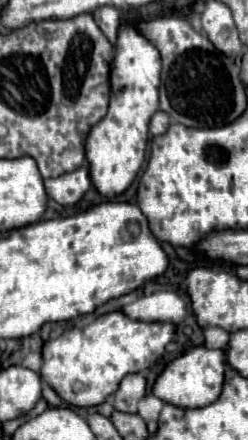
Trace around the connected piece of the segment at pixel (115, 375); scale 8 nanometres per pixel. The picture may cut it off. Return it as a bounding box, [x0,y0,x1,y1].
[42,312,176,406]

